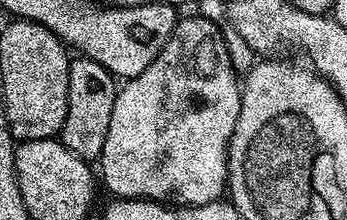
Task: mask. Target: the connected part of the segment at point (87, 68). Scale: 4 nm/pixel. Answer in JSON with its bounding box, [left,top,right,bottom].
[60,55,119,162]

